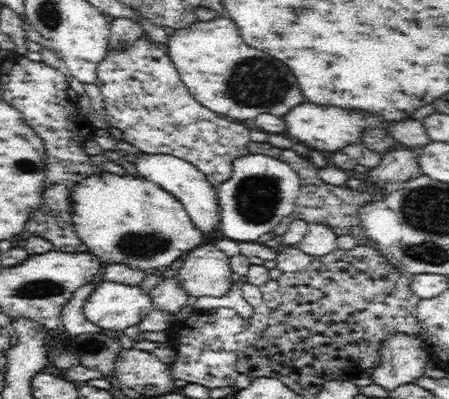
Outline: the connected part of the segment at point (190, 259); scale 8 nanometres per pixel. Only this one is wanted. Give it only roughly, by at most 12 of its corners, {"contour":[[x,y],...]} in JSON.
{"contour":[[215,244],[189,252],[175,272],[190,296],[222,297],[230,258]]}

